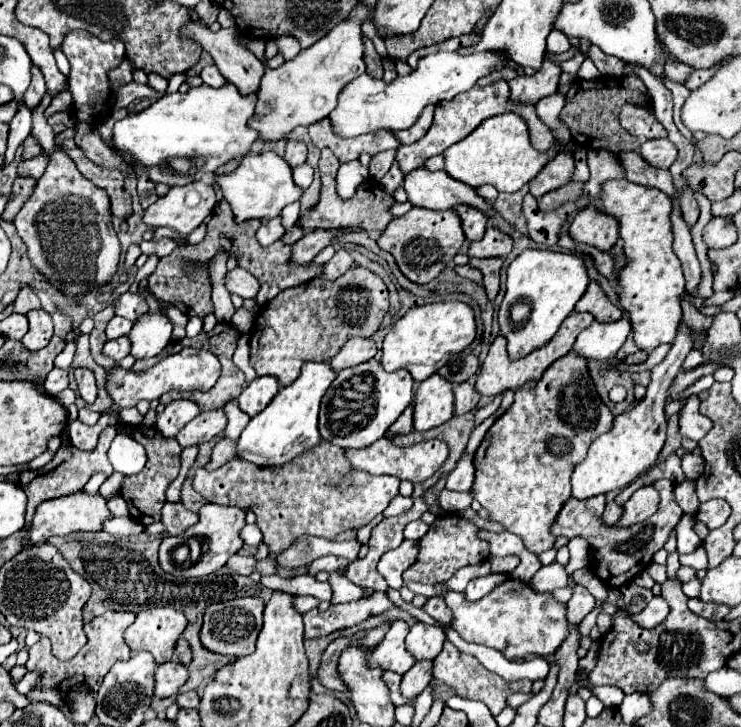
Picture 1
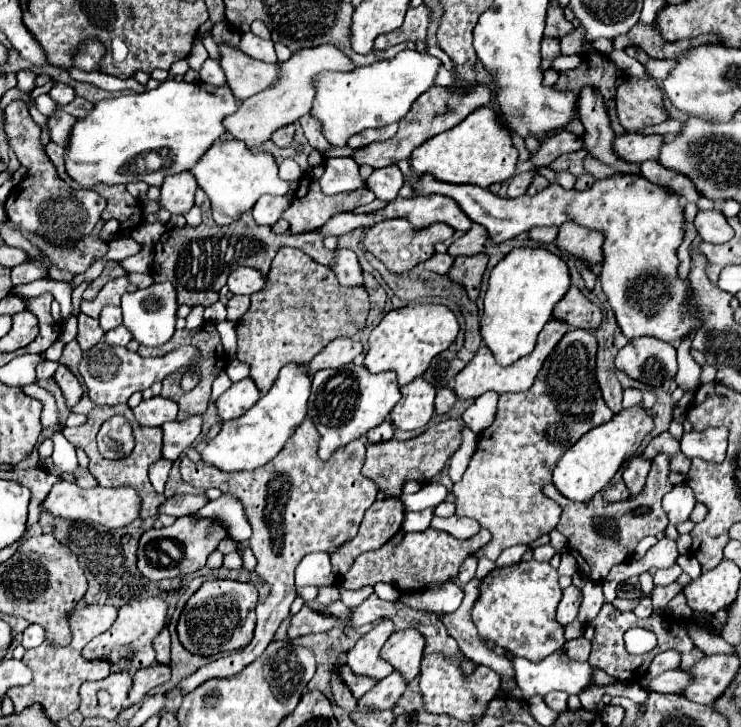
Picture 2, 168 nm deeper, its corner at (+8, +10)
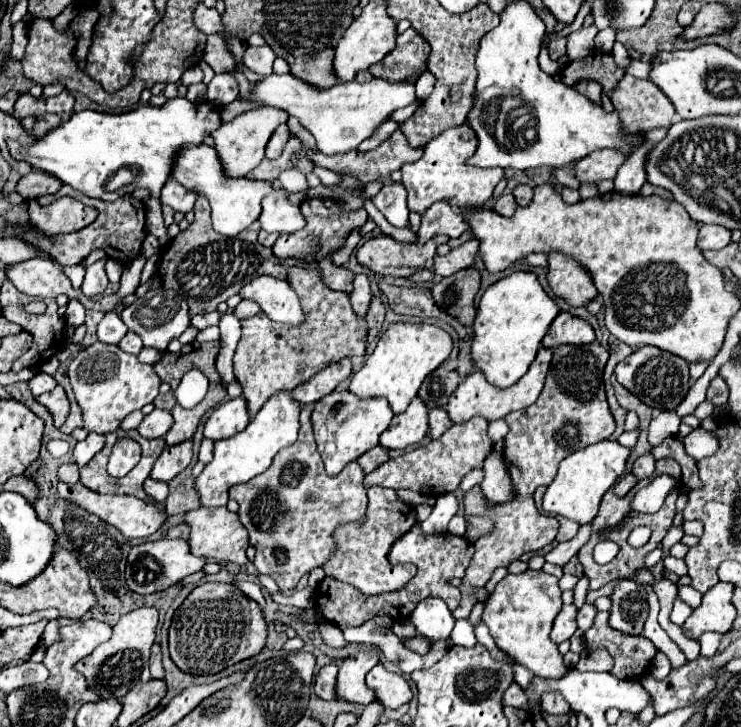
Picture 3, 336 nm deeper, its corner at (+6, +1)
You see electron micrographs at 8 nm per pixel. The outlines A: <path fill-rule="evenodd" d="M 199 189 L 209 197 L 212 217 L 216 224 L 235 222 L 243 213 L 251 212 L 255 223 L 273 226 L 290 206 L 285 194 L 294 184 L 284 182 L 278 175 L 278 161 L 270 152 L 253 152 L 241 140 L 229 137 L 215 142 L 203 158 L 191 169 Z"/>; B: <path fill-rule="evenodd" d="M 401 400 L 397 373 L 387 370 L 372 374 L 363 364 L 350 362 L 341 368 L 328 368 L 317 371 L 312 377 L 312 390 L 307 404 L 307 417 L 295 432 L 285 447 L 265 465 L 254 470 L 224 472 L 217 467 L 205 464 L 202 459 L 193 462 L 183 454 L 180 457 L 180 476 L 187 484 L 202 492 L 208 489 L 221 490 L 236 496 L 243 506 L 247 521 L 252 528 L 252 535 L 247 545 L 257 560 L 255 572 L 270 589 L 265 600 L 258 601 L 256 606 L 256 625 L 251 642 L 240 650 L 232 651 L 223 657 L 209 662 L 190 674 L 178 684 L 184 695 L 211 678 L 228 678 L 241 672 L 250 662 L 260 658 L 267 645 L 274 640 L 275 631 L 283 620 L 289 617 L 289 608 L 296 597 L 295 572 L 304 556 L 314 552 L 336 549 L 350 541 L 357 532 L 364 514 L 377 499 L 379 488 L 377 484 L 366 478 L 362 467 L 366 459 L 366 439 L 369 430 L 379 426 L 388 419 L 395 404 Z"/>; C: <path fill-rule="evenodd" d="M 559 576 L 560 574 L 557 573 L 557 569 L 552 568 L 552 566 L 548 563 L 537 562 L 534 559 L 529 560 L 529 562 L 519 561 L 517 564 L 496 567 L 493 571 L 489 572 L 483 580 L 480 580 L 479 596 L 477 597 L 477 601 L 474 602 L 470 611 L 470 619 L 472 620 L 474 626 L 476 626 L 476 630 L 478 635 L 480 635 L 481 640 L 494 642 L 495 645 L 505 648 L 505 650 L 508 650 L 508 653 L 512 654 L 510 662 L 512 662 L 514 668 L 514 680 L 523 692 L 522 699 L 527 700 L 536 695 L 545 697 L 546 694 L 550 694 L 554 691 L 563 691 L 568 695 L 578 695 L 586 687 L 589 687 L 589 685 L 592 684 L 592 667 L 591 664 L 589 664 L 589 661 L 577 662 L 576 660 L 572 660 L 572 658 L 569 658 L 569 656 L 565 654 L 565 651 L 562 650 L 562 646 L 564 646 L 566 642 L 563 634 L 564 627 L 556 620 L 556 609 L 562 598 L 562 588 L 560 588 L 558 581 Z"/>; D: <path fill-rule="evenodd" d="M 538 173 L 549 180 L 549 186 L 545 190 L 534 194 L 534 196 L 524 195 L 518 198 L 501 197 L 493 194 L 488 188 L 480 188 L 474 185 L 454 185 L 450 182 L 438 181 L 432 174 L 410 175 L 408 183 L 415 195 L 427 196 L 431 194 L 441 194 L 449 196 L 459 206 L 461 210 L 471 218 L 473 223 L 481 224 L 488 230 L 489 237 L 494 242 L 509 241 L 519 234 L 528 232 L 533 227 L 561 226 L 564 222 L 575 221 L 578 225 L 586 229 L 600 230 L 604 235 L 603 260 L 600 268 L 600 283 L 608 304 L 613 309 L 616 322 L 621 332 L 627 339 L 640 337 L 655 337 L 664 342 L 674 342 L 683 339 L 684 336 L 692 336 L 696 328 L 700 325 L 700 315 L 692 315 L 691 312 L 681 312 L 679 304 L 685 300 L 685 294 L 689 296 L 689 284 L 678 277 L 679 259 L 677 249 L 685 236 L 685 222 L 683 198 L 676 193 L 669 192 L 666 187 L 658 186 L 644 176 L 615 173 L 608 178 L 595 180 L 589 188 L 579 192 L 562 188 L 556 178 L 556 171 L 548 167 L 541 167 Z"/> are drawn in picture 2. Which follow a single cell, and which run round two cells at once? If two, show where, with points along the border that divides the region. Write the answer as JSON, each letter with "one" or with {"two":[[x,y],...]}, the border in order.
{"A":{"two":[[283,196],[264,194],[252,206],[251,211]]},"B":{"two":[[307,417],[320,436],[317,452],[324,460],[337,447],[361,436],[365,437]]},"C":{"two":[[561,649],[556,649],[538,661],[512,655]]},"D":"one"}

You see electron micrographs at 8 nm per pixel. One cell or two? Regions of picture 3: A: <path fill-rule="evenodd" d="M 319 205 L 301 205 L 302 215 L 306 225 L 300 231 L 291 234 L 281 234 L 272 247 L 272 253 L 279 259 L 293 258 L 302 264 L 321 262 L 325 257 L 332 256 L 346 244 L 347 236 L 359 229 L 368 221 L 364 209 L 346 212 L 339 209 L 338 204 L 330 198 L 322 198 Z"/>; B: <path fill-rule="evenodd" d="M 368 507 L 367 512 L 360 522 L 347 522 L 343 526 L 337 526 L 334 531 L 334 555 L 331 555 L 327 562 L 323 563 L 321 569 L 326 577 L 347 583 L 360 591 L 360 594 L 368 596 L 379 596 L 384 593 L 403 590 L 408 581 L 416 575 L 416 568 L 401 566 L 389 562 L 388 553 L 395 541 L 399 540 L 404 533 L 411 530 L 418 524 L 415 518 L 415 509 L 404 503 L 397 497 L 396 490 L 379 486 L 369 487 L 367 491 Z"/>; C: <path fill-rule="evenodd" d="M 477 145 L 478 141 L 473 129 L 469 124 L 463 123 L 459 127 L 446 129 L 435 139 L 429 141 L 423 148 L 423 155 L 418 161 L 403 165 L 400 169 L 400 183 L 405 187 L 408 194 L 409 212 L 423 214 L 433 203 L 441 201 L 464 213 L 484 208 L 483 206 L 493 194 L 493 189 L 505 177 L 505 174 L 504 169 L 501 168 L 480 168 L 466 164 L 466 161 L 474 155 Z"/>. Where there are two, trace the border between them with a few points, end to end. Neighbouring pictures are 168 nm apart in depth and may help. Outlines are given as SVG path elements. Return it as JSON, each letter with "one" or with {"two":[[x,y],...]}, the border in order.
{"A":"one","B":"one","C":"one"}

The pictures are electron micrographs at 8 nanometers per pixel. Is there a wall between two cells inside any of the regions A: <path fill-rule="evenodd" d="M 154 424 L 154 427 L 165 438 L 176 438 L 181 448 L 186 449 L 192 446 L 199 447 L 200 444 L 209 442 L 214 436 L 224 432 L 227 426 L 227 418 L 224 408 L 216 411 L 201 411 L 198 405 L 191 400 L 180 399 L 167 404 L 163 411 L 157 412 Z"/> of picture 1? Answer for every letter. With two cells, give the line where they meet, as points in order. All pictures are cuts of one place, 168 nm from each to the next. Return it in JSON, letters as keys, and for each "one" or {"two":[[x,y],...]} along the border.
{"A":{"two":[[201,411],[175,435],[176,437]]}}

